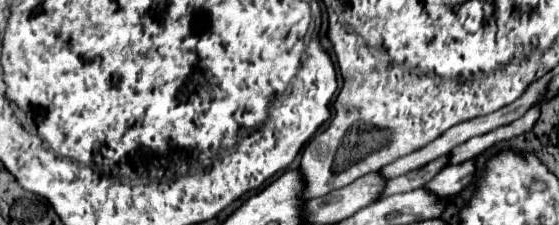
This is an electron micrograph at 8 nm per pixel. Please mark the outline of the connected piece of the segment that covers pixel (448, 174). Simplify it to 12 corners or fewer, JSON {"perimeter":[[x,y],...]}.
{"perimeter":[[475,160],[451,164],[425,188],[455,196],[471,184]]}

